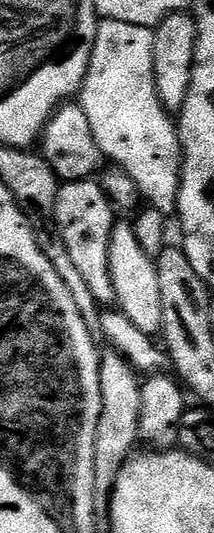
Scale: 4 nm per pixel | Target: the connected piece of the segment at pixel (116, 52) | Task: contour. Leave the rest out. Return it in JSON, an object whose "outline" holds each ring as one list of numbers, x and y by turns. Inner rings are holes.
{"outline":[[104,18,96,28,96,43,88,71,84,77,82,98,86,103,86,120,90,120,90,132,94,132,94,140,98,140,101,155,111,165,121,166,138,184,141,199,151,209,165,216,175,215,178,210,180,194,180,132,173,115,163,109,158,96,158,88,154,80,154,40,153,27,126,24,122,20]]}

